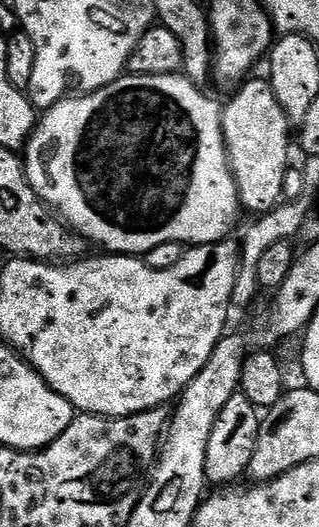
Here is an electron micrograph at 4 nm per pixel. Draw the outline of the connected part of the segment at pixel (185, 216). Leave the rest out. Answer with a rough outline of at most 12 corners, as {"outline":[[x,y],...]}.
{"outline":[[124,75],[38,118],[33,191],[111,255],[224,240],[222,112]]}

